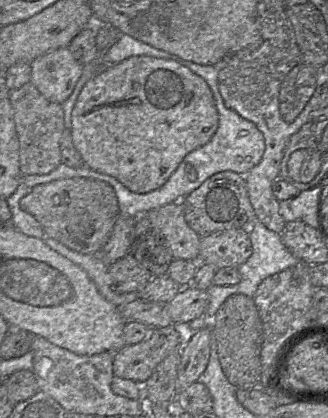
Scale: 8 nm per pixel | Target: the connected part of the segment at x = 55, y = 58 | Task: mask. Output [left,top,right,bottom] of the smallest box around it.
[30,47,83,104]

